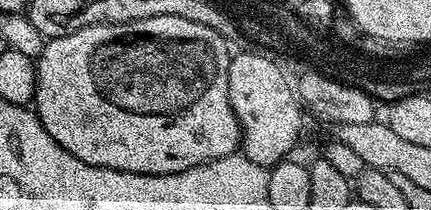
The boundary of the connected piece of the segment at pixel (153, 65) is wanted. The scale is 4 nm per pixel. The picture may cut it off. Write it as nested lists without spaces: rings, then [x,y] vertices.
[[[142,17],[129,23],[103,23],[90,25],[70,33],[66,37],[49,39],[45,42],[40,58],[36,60],[36,97],[34,110],[40,123],[78,161],[86,161],[86,165],[95,167],[115,167],[117,171],[129,171],[139,175],[169,175],[197,167],[199,163],[209,163],[227,155],[237,154],[241,146],[238,117],[234,117],[234,109],[230,105],[228,92],[228,51],[229,40],[206,25],[198,25],[198,21],[188,21],[186,17]]]

